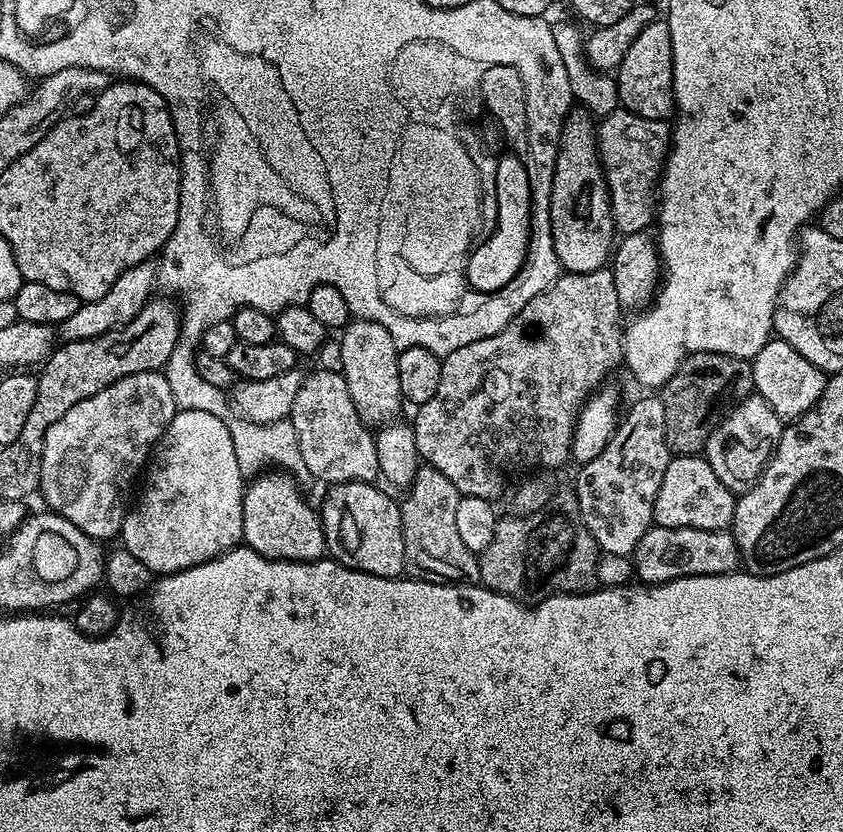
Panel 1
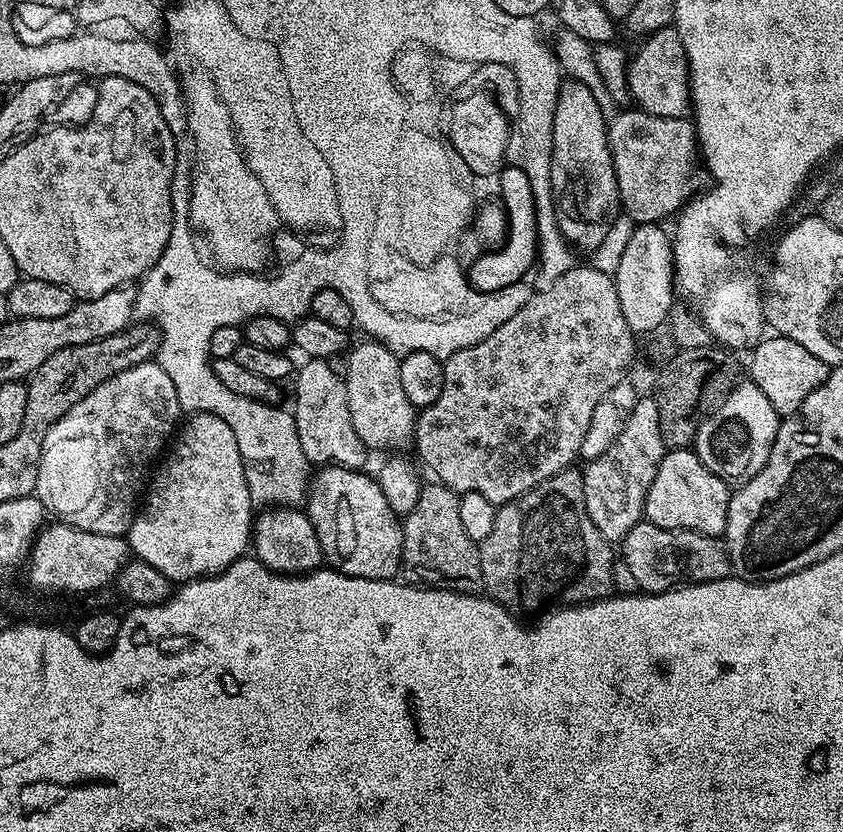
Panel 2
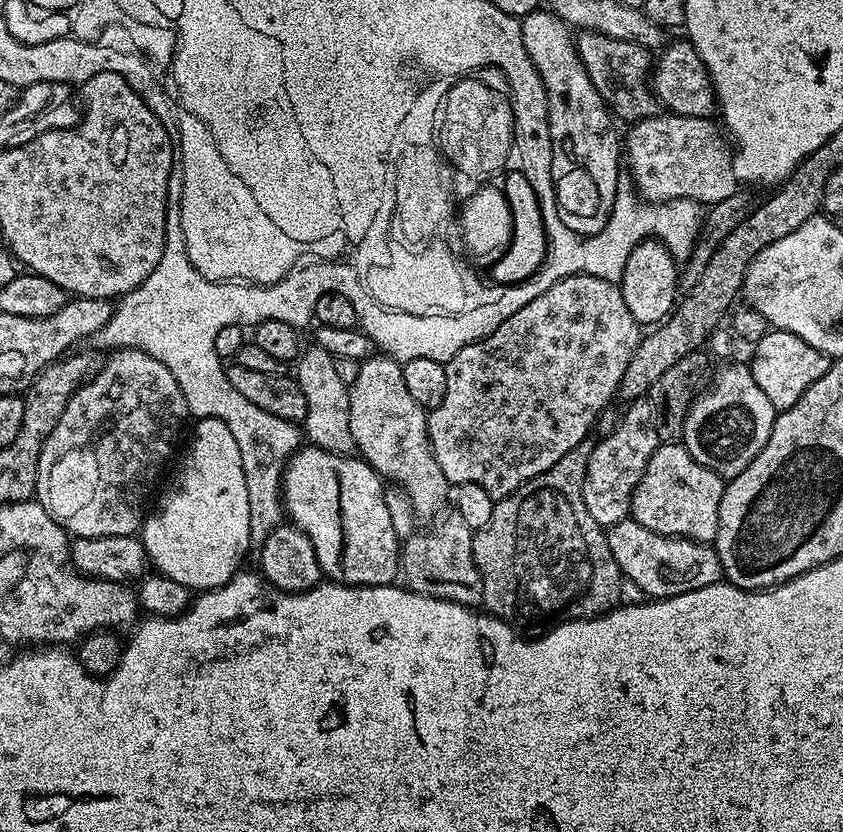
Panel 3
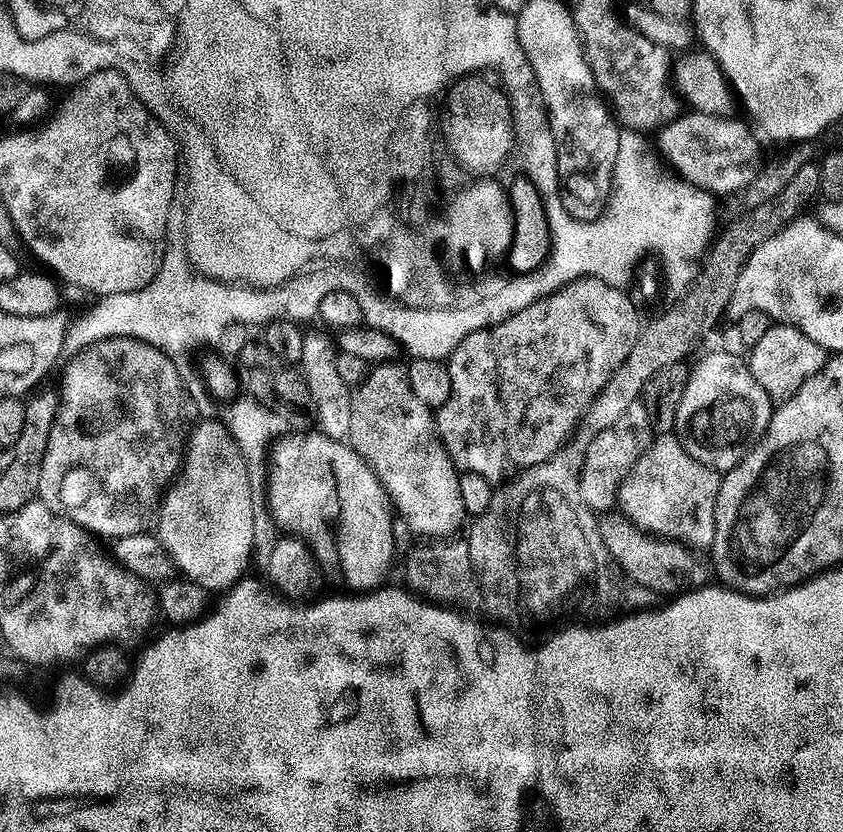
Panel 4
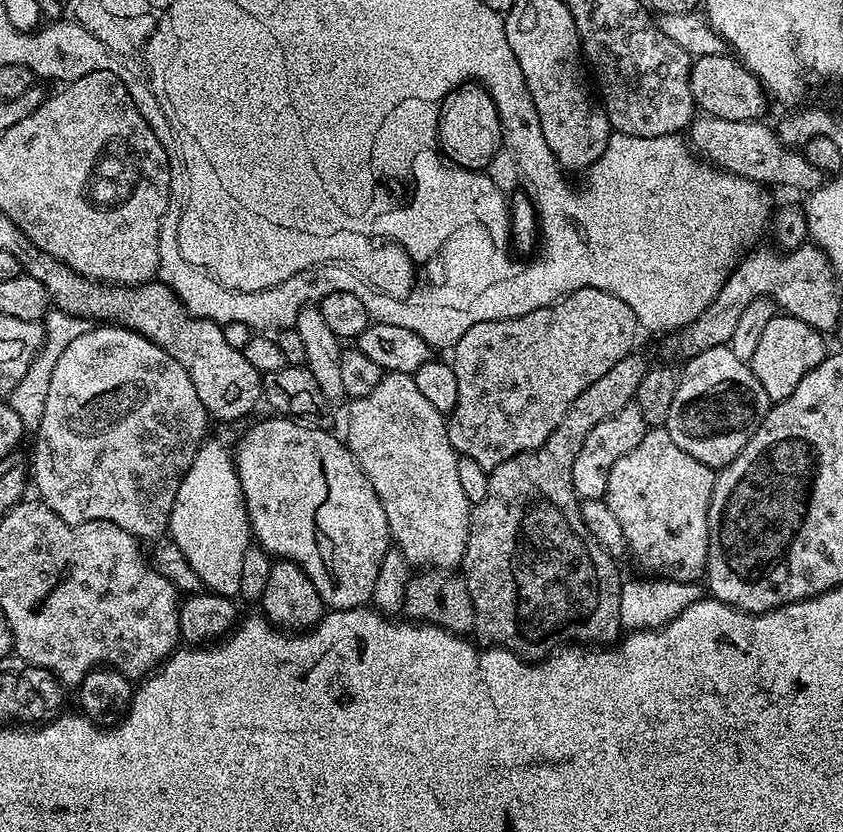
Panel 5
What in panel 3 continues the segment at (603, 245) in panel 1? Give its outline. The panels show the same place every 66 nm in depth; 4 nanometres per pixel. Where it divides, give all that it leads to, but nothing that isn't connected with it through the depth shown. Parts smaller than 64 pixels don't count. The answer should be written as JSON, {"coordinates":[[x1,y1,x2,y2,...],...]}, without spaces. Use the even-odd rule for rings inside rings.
{"coordinates":[[532,11,520,20,520,29,526,54,530,54,532,65,542,78,544,92,548,96,556,204,570,230,579,236,593,236,606,226,621,187,622,140,616,137,616,128,612,125,614,116,587,76,574,40,572,44,573,33,569,25,555,12]]}

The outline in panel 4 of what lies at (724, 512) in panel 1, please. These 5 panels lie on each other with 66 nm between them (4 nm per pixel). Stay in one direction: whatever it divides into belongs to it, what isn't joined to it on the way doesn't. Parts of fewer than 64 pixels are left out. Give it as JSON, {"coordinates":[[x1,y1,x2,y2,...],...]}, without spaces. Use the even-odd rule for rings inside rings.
{"coordinates":[[660,434,653,439,651,446,642,453,638,462,621,481,618,508,635,528,652,537,663,538,692,550,698,550,694,548,708,550,714,542,714,506,718,502,720,477,721,473,698,462,698,458,688,453,681,446,679,436]]}

